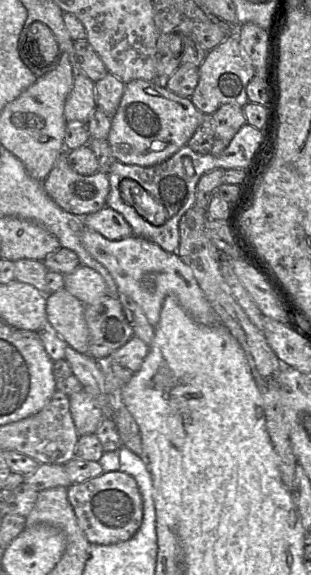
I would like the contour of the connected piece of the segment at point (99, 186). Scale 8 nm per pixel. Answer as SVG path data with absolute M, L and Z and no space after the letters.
M64 151L43 181L48 196L63 210L85 217L106 206L110 191L108 174L81 175L71 168Z

